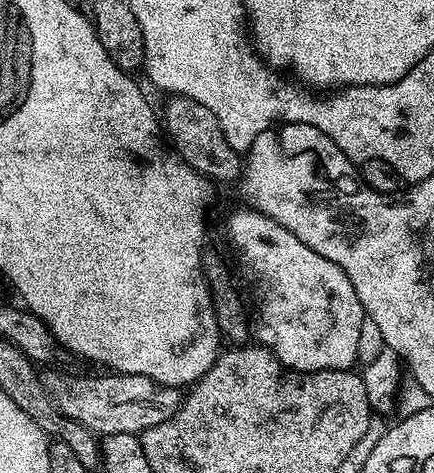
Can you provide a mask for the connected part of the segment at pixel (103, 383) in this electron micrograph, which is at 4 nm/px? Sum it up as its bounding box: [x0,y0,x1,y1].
[53,374,184,437]

